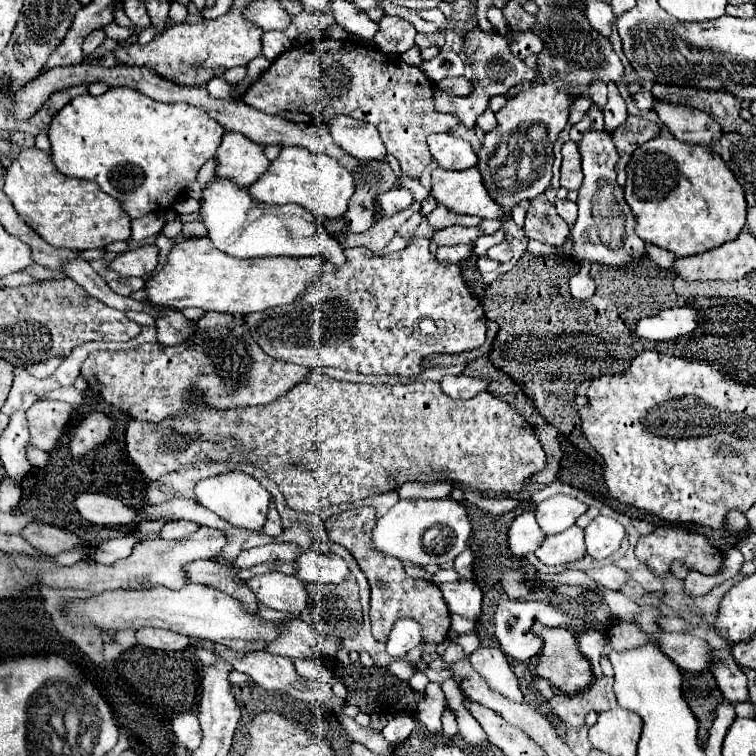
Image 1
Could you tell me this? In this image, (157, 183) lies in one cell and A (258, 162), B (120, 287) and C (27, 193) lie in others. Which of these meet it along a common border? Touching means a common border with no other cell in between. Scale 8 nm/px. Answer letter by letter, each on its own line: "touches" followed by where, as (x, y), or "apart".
A: touches (219, 144)
B: apart
C: touches (92, 181)

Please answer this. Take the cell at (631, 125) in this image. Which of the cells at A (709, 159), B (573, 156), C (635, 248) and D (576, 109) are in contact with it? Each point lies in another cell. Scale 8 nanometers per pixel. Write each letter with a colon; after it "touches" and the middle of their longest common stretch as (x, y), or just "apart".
A: touches (631, 157)
B: apart
C: touches (617, 160)
D: apart

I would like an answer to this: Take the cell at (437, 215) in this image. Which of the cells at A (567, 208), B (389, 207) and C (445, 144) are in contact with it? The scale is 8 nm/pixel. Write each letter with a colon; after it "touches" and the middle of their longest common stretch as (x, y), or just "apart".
A: apart
B: apart
C: apart

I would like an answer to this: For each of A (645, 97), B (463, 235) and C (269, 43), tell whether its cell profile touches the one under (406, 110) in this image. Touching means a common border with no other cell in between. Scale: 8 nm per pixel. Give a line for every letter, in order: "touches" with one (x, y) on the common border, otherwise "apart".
A: apart
B: apart
C: touches (283, 53)

